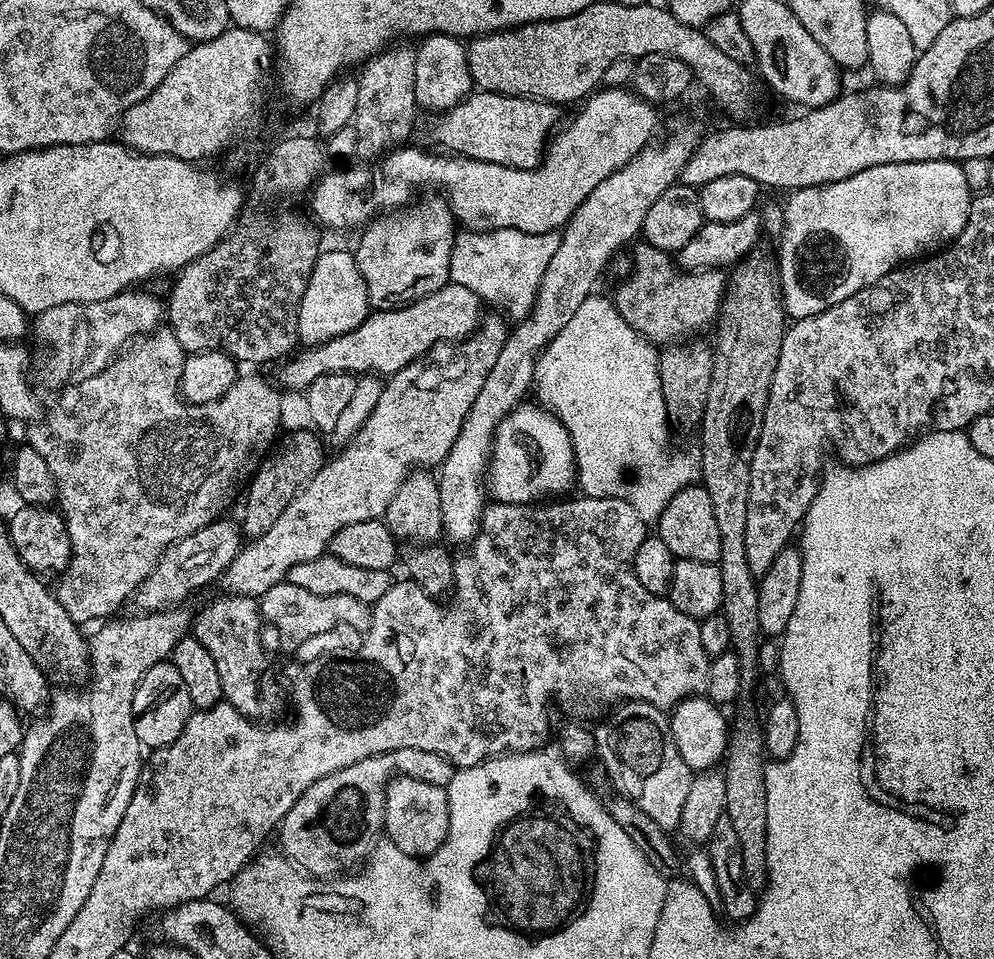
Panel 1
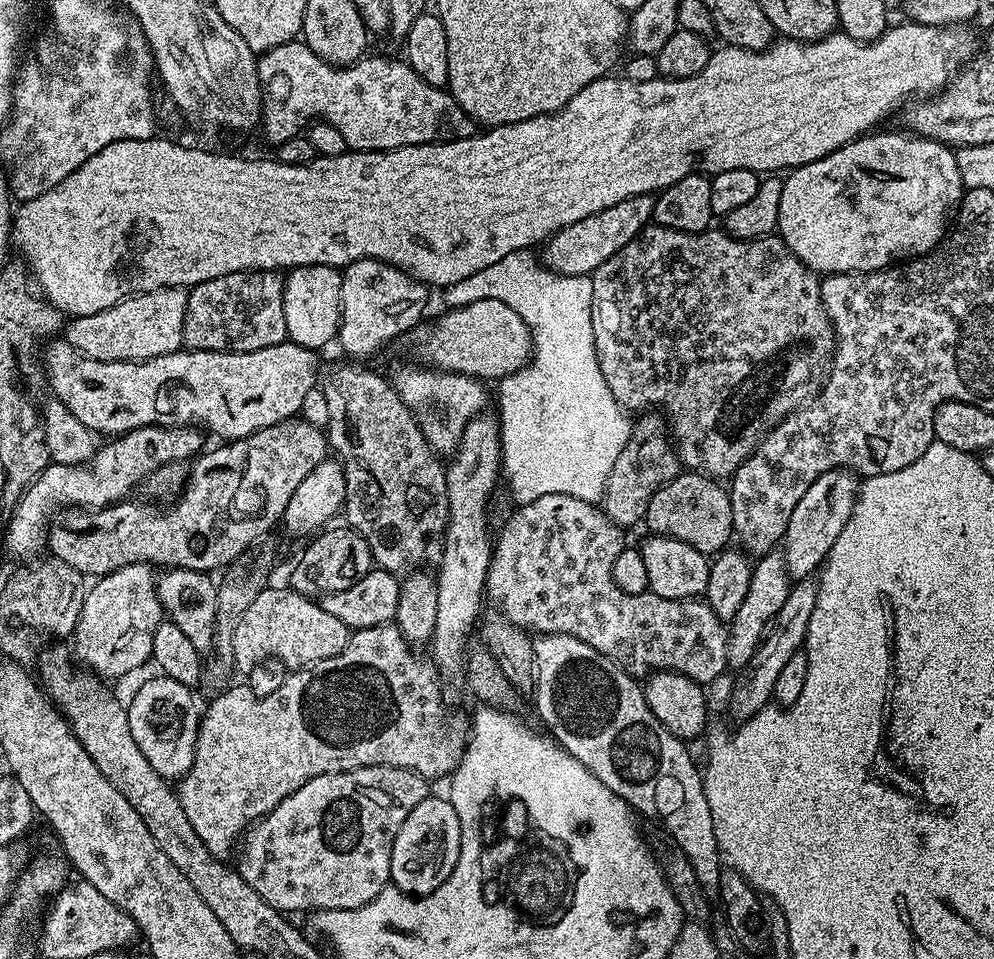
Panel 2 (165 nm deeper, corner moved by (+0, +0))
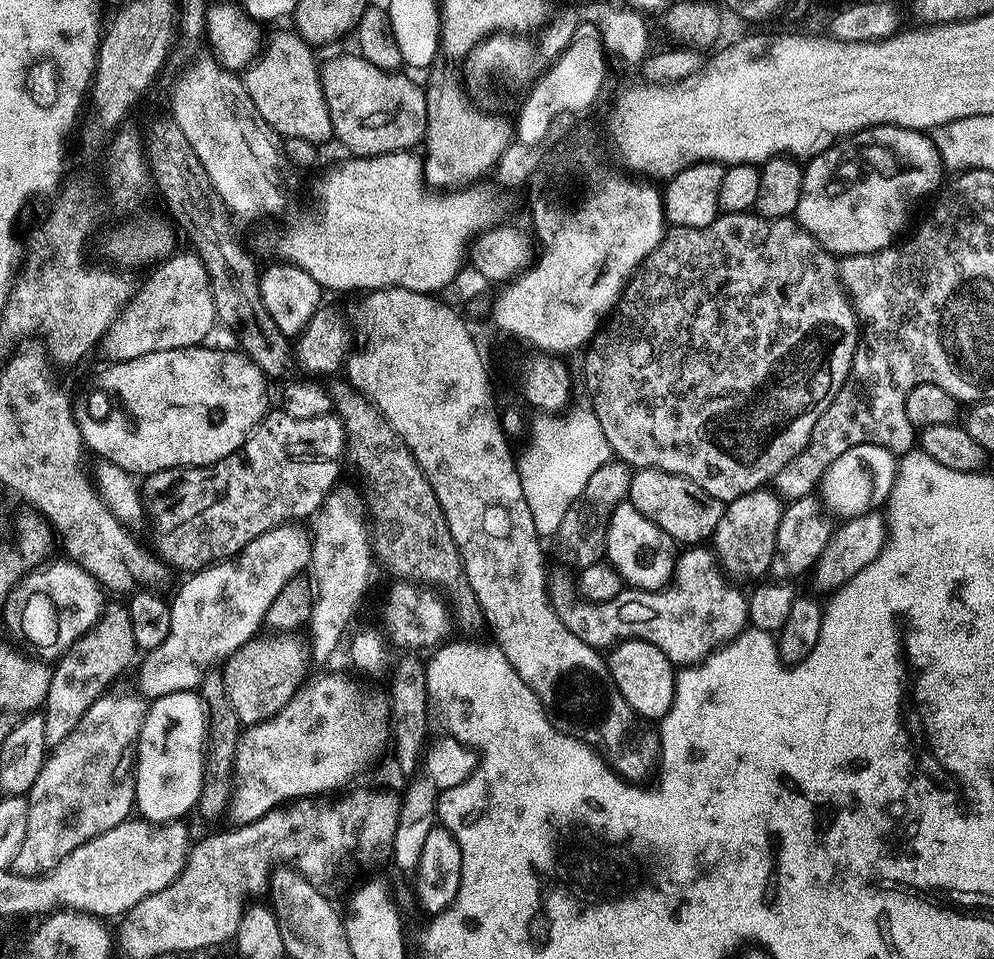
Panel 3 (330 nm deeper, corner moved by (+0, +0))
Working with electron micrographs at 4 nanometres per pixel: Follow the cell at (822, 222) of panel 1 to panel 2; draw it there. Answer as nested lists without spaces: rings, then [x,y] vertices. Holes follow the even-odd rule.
[[[884,130],[862,135],[814,162],[791,169],[783,177],[776,232],[812,272],[876,272],[879,268],[926,255],[946,235],[950,213],[959,205],[966,191],[956,152],[949,145],[939,144],[926,136],[904,130],[880,131]]]

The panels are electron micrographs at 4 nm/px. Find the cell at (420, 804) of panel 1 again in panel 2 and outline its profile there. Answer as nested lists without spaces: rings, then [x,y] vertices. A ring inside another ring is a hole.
[[[429,794],[425,800],[418,802],[418,806],[414,806],[414,810],[410,810],[410,814],[406,814],[406,822],[402,822],[402,826],[394,838],[390,858],[391,883],[410,896],[418,897],[430,894],[434,890],[438,890],[438,886],[442,886],[442,882],[446,882],[446,878],[450,878],[450,874],[458,862],[459,853],[460,823],[454,806],[443,795]]]

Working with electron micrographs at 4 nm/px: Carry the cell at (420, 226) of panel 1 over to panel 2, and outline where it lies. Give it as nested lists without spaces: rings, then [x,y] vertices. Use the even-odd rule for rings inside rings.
[[[356,260],[342,272],[342,306],[340,307],[340,331],[338,344],[344,347],[348,356],[370,356],[395,336],[402,337],[421,323],[420,315],[428,304],[429,285],[420,283],[409,274],[387,264],[384,260]]]

